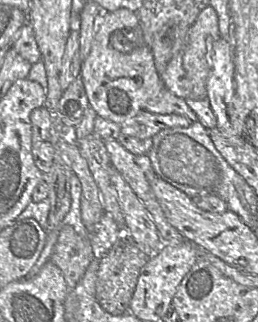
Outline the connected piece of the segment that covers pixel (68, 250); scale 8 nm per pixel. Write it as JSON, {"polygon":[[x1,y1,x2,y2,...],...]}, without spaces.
{"polygon":[[70,225,62,226,62,229,59,231,57,241,53,247,51,261,62,271,69,291,75,289,80,283,86,270,93,260,94,254,90,240,88,238,88,232,87,236,81,236,76,233,73,227]]}

